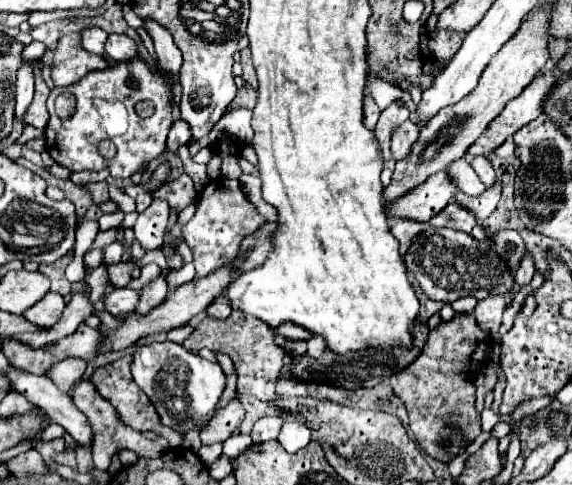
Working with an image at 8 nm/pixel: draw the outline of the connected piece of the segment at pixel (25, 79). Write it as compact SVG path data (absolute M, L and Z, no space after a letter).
M26 64L18 70L16 78L16 120L22 120L30 102L34 96L34 78L32 78L32 68Z

